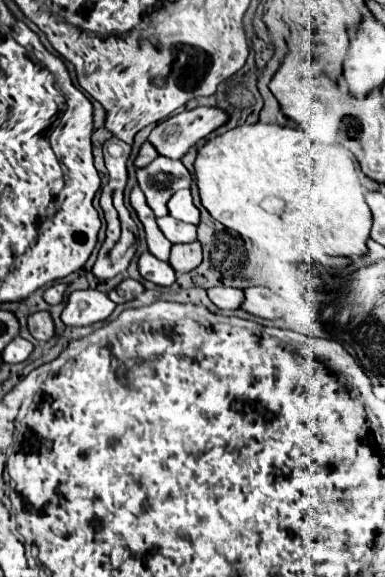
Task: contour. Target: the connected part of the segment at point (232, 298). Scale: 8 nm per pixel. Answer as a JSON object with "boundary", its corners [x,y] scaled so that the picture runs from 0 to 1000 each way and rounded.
{"boundary":[[[545,497],[535,501],[535,508],[566,536],[618,536],[623,525],[634,522],[629,501],[608,501],[608,497]]]}

